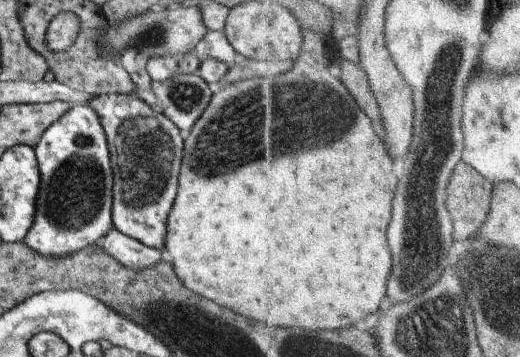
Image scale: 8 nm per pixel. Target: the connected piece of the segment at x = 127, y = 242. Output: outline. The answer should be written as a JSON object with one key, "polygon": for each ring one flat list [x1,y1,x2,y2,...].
{"polygon":[[113,226,99,240,99,246,117,263,132,271,145,271,160,259,159,249,148,247]]}

